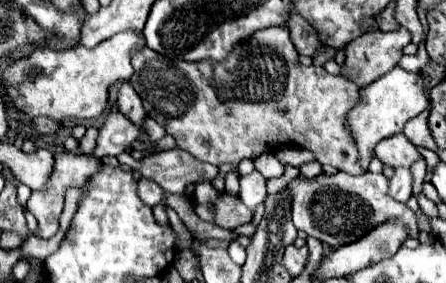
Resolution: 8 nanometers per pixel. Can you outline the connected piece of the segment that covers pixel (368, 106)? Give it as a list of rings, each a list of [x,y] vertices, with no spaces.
[[[397,66],[361,90],[361,102],[347,114],[345,128],[353,136],[353,142],[359,152],[359,164],[363,170],[367,170],[367,166],[373,158],[373,148],[377,142],[399,134],[407,120],[415,118],[425,108],[429,108],[427,94],[429,94],[427,92],[427,78],[423,78],[421,74],[405,72]]]

